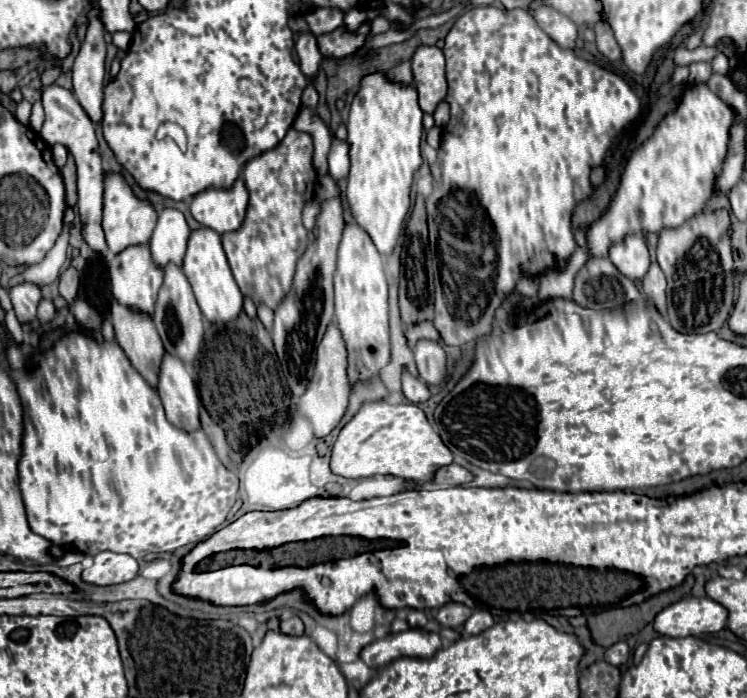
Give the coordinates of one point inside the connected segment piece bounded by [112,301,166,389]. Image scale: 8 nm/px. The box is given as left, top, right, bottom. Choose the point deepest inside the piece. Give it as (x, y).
(135, 333)

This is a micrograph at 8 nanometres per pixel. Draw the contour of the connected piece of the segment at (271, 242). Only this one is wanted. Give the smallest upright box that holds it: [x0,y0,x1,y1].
[222,129,318,309]

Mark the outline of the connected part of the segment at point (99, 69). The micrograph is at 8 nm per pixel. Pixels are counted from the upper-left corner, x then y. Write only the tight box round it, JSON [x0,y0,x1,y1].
[72,9,104,123]

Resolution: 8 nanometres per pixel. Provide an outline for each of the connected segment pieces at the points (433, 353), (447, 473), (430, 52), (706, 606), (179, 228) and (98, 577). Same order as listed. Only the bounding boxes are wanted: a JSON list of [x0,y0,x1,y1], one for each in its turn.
[[414,339,446,385],[434,463,474,487],[412,47,446,113],[654,597,728,637],[150,209,190,269],[82,551,138,587]]

